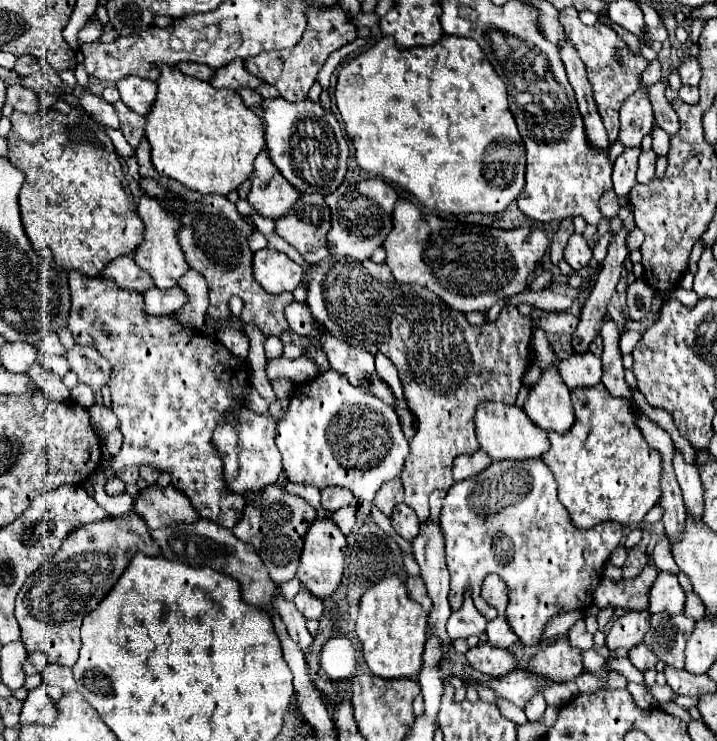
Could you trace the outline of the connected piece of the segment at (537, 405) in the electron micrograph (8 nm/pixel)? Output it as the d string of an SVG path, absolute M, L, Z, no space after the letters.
M548 368L542 378L530 388L524 402L526 416L542 430L564 434L574 424L574 408L570 402L570 390L560 380L554 368Z

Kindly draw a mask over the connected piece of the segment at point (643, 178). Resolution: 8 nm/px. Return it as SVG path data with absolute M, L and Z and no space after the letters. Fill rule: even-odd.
M648 150L640 154L640 164L638 164L638 182L648 182L654 178L654 166L656 166L656 152Z

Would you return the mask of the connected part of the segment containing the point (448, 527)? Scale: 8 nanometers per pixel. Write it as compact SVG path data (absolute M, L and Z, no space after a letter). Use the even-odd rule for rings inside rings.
M542 460L494 462L478 476L454 482L448 490L448 496L444 498L440 522L446 538L446 564L450 572L450 608L460 610L464 602L464 592L466 588L470 588L476 610L486 620L494 620L498 612L482 600L480 584L488 574L498 574L508 586L508 624L526 646L536 646L540 642L544 624L552 616L574 610L584 612L592 606L592 594L602 578L602 568L624 536L622 524L616 522L600 522L596 524L596 528L588 530L578 530L576 526L572 526L566 508L558 500L554 476Z

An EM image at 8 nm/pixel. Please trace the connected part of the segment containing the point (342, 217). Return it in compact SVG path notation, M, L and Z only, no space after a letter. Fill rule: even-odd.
M370 178L370 180L356 182L354 186L350 182L344 182L336 192L328 194L324 200L326 200L326 204L330 206L330 212L332 212L332 228L328 232L328 252L330 252L330 256L352 256L356 260L370 258L370 254L378 246L382 246L384 238L392 230L392 208L398 200L398 194L396 194L394 186L388 184L386 180Z

